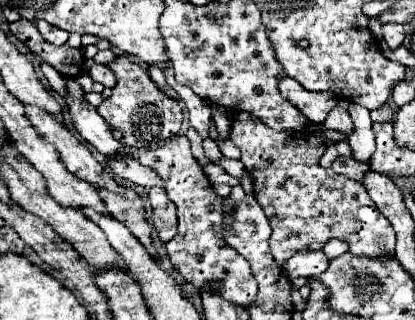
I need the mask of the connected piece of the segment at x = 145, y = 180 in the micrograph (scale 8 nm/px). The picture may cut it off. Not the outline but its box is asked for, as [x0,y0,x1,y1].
[110,156,162,188]

